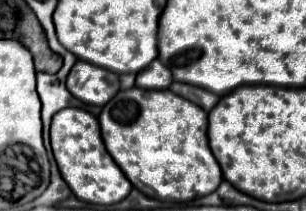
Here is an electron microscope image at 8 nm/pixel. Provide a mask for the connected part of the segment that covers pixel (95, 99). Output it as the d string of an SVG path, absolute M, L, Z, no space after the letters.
M77 60L69 72L67 90L85 104L105 106L119 90L119 76L95 64Z

